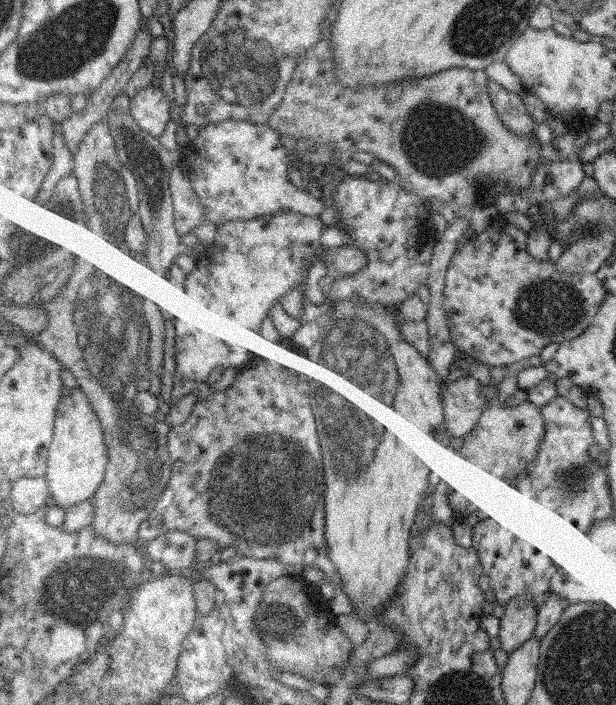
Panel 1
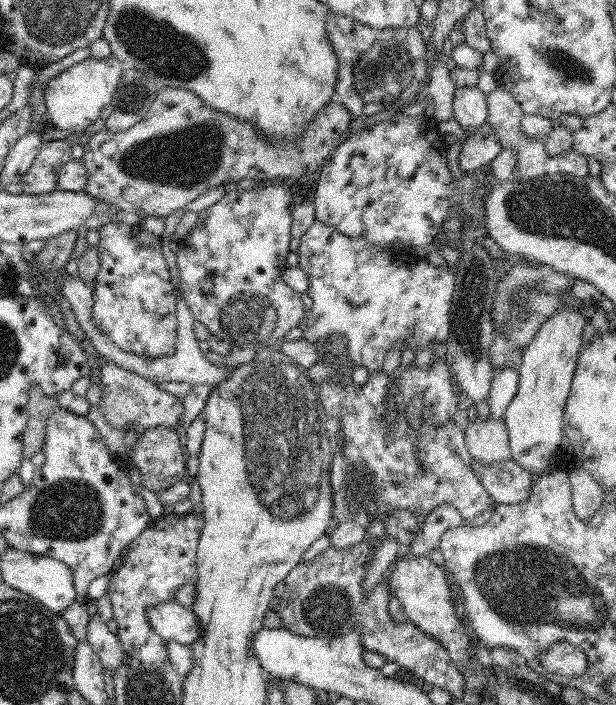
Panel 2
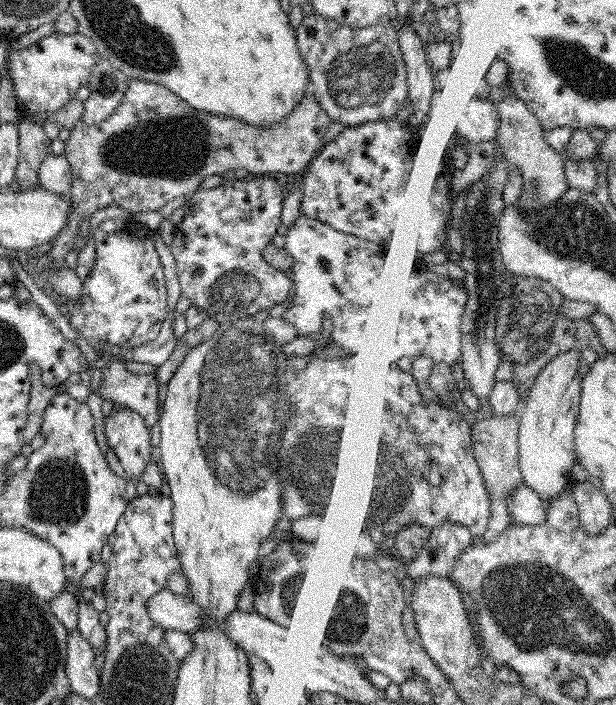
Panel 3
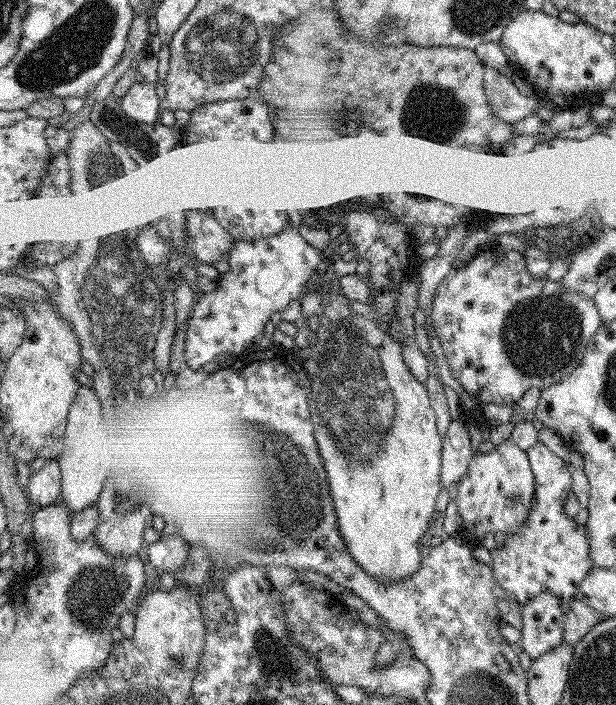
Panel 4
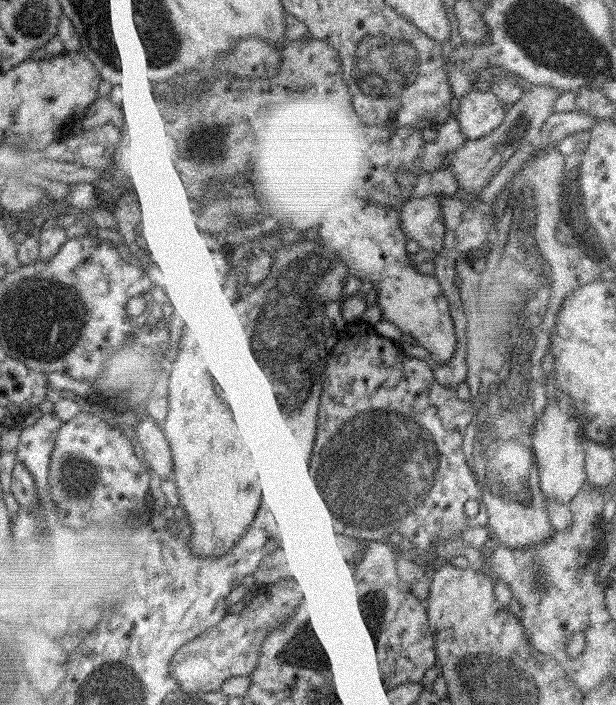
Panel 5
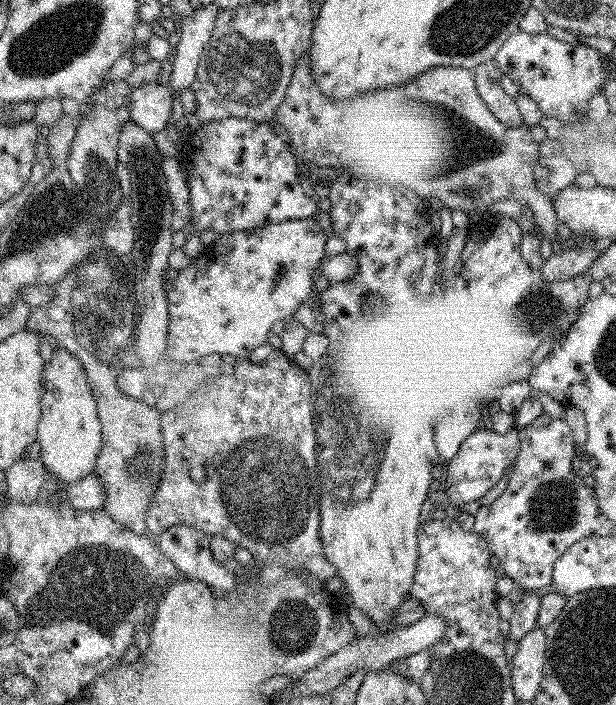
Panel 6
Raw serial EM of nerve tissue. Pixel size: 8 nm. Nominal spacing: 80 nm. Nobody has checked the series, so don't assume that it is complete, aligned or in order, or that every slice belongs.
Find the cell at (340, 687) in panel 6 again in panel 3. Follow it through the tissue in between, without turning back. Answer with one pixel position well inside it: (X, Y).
(264, 681)

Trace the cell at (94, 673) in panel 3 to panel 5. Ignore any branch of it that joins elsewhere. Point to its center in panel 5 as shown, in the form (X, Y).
(45, 663)

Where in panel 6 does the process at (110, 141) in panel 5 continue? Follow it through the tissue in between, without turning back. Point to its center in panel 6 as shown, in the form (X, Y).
(501, 105)

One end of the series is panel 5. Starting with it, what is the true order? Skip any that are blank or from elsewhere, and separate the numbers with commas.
5, 4, 1, 6, 3, 2

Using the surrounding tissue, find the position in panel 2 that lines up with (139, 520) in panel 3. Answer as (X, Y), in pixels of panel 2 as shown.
(159, 536)

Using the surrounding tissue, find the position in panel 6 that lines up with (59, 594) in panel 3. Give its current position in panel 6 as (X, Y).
(549, 599)

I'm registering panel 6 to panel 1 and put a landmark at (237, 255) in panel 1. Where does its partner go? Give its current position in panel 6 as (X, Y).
(240, 258)

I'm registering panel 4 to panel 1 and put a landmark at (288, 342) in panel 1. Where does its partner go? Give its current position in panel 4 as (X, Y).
(282, 354)

